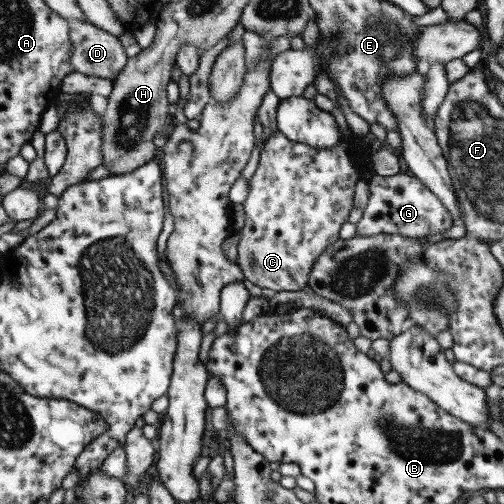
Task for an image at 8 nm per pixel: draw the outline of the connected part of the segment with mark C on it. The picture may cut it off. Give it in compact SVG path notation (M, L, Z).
M269 90L259 106L258 118L267 128L273 130L265 141L254 175L249 179L251 192L243 202L245 224L239 231L238 255L235 264L246 274L246 279L263 288L268 294L281 291L298 291L309 280L311 268L327 247L337 241L337 230L347 220L353 186L357 182L356 170L351 164L351 149L348 141L339 141L331 147L319 148L300 143L286 137L278 126L278 110L282 99Z

